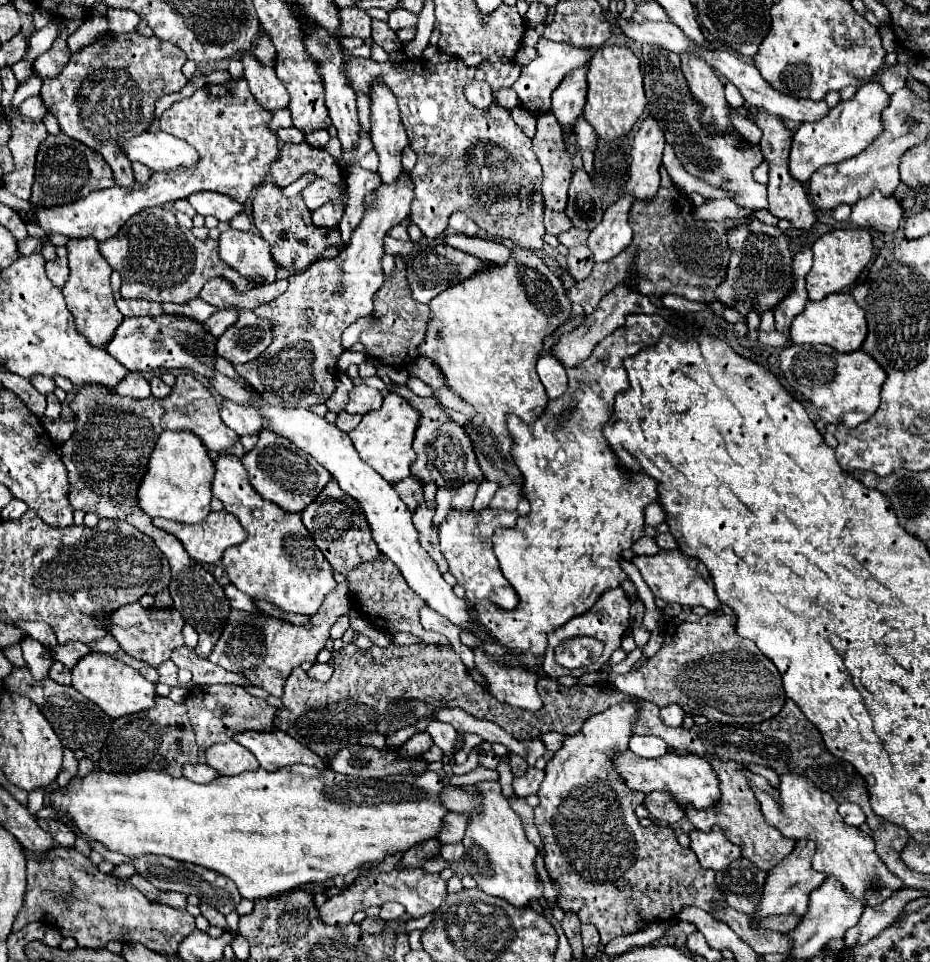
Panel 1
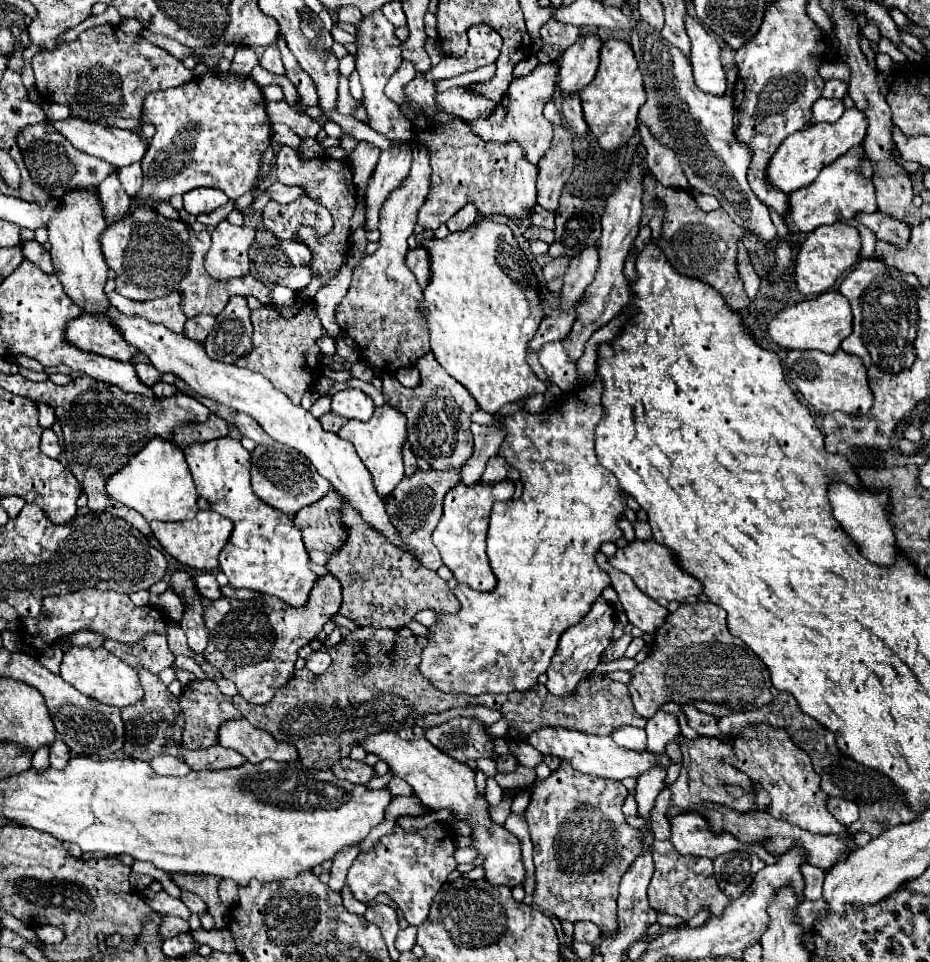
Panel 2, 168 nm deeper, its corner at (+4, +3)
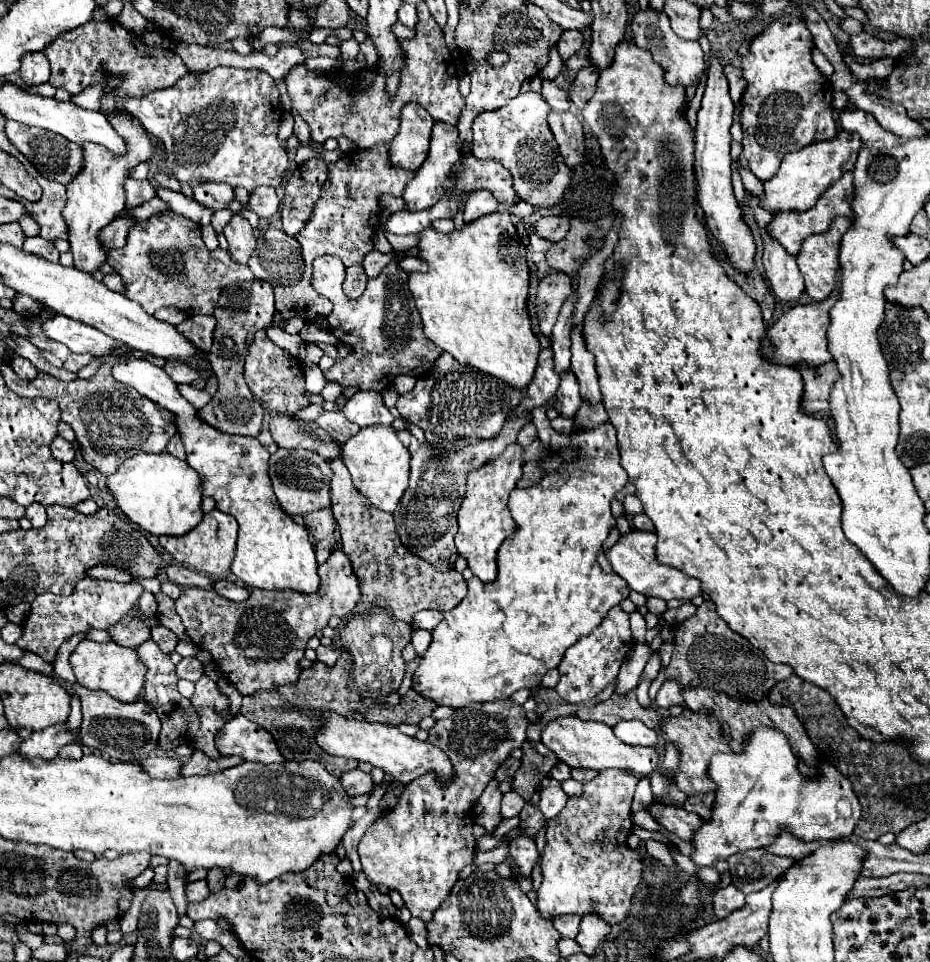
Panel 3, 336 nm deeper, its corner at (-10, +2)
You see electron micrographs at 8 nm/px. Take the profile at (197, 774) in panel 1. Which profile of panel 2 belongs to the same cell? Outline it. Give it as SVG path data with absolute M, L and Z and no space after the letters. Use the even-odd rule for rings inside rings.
M158 756L150 760L150 766L154 768L156 774L162 776L186 776L188 772L192 772L180 758L176 756Z

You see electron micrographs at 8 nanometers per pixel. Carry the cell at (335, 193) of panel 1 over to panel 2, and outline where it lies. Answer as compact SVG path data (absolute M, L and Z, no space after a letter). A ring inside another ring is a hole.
M274 182L266 188L266 192L272 196L272 200L280 202L280 204L288 204L300 196L304 196L304 192L298 186L284 186L280 182Z

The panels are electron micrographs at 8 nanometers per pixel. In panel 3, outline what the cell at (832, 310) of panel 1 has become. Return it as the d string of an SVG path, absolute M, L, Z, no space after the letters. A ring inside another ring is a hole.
M828 297L824 301L810 301L794 305L792 309L784 311L782 317L768 329L768 339L764 341L762 353L780 365L798 365L798 363L812 363L820 365L832 359L828 351L828 327L830 327L830 309L836 303L836 297Z

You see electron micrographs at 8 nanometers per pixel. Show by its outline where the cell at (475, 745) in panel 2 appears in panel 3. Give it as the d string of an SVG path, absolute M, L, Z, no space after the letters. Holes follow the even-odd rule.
M510 699L474 703L456 709L448 719L436 721L430 729L428 743L440 747L452 759L456 783L452 783L448 791L440 791L432 775L422 775L404 787L392 811L368 827L358 845L362 871L368 881L400 891L408 911L422 921L430 921L458 881L458 873L474 863L472 805L504 759L508 759L514 749L522 747L526 741L526 727L528 719L524 707Z

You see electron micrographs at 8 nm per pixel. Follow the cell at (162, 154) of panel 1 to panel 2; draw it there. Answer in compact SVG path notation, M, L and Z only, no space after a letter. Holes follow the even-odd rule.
M68 116L66 120L46 120L50 126L54 126L54 130L58 130L66 140L70 140L70 144L76 150L82 150L90 156L102 158L110 164L114 164L116 168L122 166L130 166L134 162L140 162L148 150L146 140L142 140L136 132L132 130L122 130L122 128L110 128L110 126L98 126L94 122L82 122L82 118L72 118Z

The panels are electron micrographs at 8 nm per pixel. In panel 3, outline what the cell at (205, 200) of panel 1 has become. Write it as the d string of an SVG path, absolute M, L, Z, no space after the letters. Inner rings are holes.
M204 183L204 185L194 185L194 199L212 211L220 211L228 207L234 199L234 189L228 187L226 183Z

